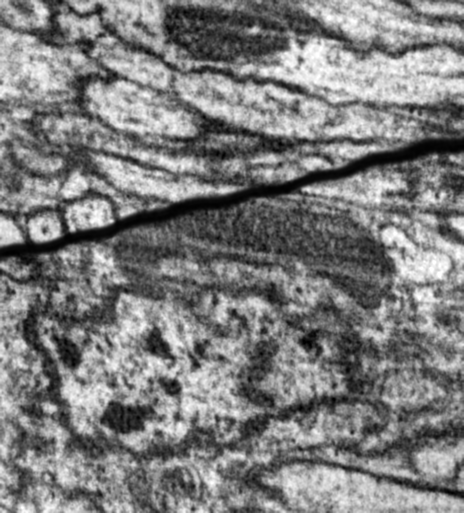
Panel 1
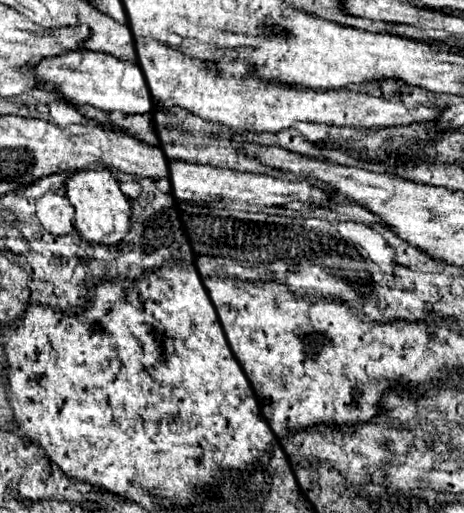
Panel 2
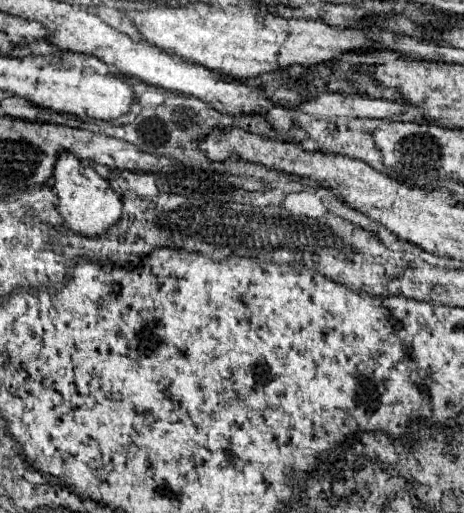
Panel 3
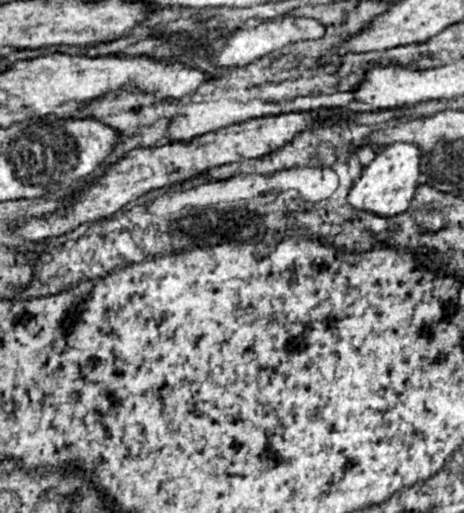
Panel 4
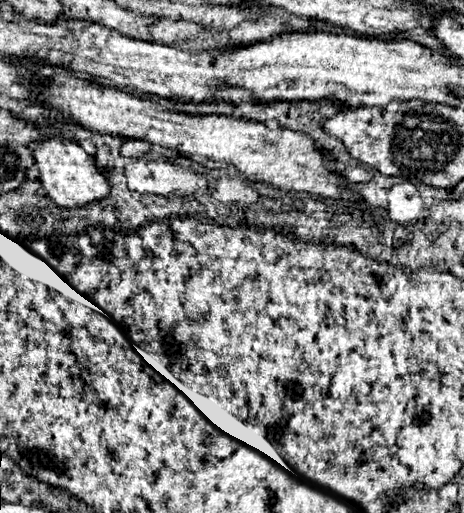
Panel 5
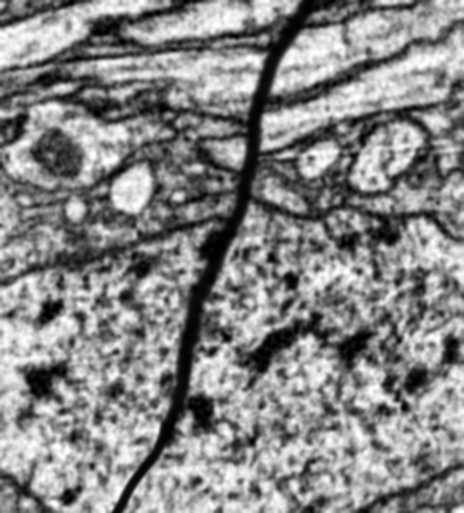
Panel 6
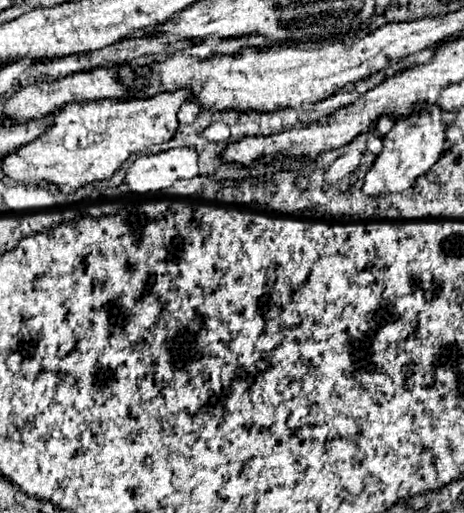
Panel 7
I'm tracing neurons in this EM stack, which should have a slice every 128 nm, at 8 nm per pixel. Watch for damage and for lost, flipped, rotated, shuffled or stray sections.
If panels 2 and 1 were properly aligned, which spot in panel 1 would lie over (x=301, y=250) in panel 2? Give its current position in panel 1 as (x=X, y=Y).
(x=309, y=235)

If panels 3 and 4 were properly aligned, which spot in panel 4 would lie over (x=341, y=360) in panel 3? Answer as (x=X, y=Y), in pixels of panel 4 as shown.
(x=122, y=360)

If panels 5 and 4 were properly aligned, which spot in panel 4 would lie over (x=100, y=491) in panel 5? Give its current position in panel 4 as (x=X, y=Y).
(x=365, y=492)

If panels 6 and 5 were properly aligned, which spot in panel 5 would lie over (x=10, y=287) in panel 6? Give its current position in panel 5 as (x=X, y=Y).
(x=463, y=276)

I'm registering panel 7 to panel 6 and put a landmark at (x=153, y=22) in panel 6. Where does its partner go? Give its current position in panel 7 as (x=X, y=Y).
(x=143, y=27)

